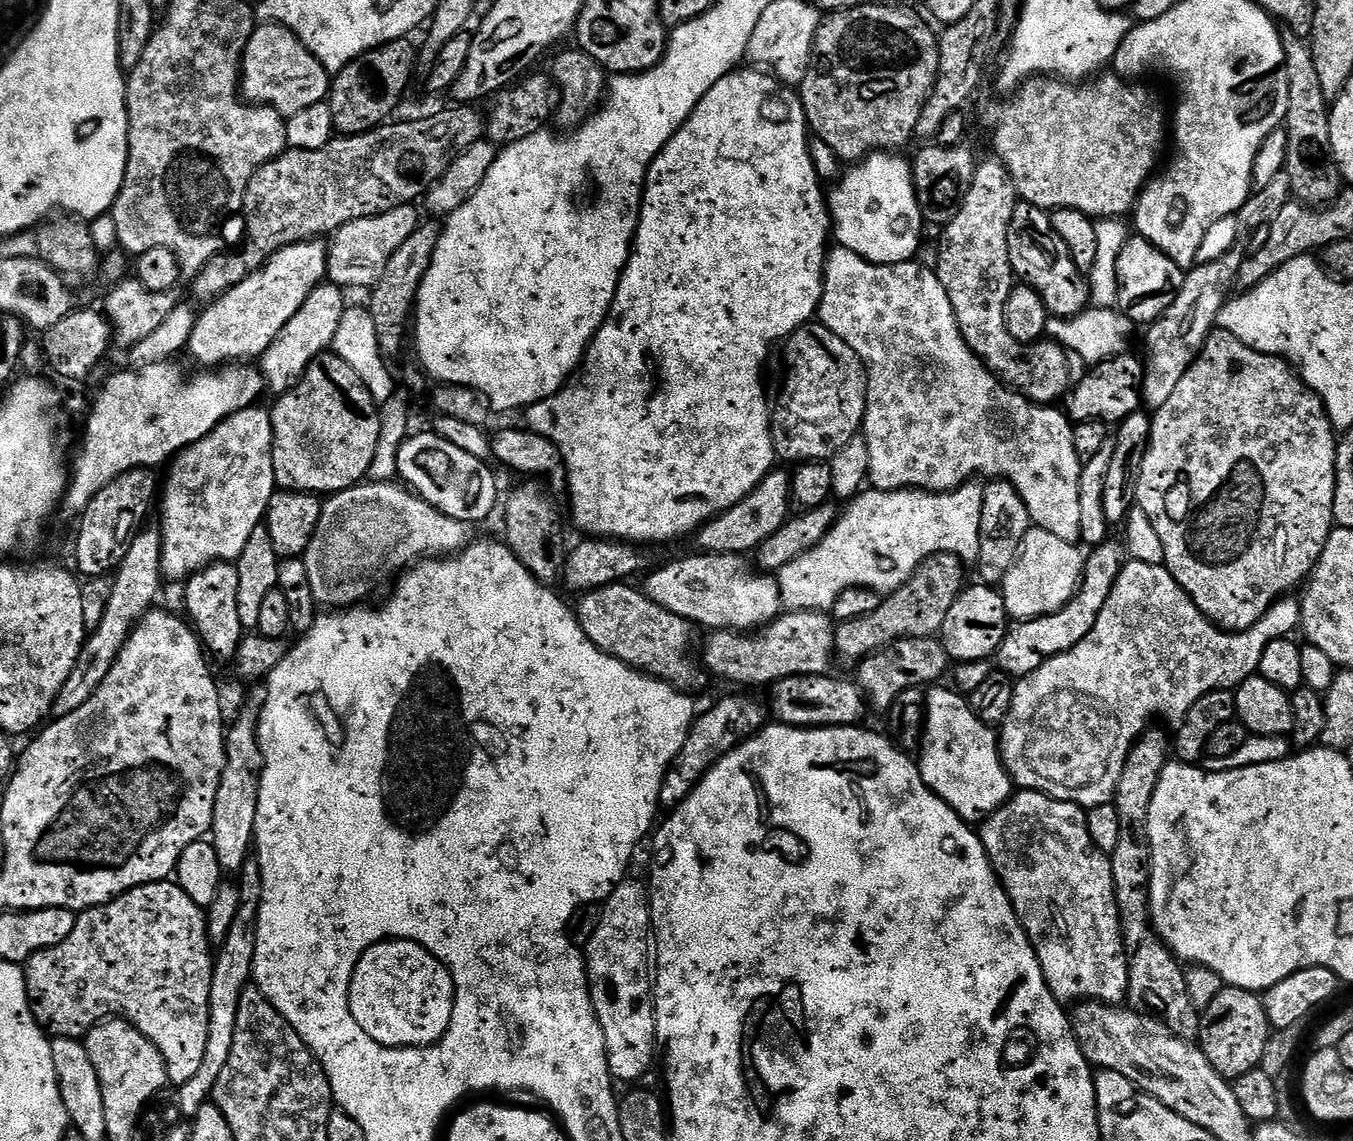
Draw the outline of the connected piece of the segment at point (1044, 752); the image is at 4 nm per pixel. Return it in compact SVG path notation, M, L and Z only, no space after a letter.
M1128 560L1116 578L1116 584L1110 590L1110 596L1106 598L1106 606L1102 606L1102 614L1098 614L1098 622L1094 622L1094 630L1090 630L1090 634L1086 634L1086 638L1082 638L1082 642L1078 642L1078 646L1074 646L1069 652L1063 652L1050 658L1045 664L1038 666L1038 670L1034 670L1016 684L1010 714L1006 714L1003 724L998 728L1000 757L1004 763L1004 769L1012 778L1013 785L1020 790L1044 792L1056 800L1079 804L1085 810L1113 803L1116 799L1118 778L1122 778L1122 770L1126 766L1126 758L1136 739L1153 722L1169 720L1169 725L1178 725L1186 718L1186 710L1190 710L1190 706L1194 706L1194 702L1198 702L1198 698L1202 698L1202 694L1210 694L1214 690L1236 689L1246 678L1257 675L1262 662L1262 650L1266 650L1266 646L1270 646L1270 642L1291 637L1292 631L1295 633L1299 629L1300 600L1288 599L1292 598L1277 600L1261 620L1254 622L1254 626L1241 632L1226 632L1222 628L1217 628L1211 620L1204 617L1196 603L1190 598L1190 594L1186 594L1186 590L1182 590L1182 586L1178 586L1178 582L1169 574L1163 564L1150 566L1146 562Z

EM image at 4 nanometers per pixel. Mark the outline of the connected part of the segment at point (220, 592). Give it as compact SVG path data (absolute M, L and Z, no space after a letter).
M235 563L209 564L202 571L192 573L183 588L184 604L188 607L186 616L200 637L200 643L213 657L216 655L220 660L231 661L246 635L242 618L238 618L238 570Z

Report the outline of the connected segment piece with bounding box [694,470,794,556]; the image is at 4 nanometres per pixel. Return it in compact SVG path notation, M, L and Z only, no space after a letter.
M773 470L749 496L742 498L742 502L738 502L730 510L718 514L713 520L696 529L694 541L696 540L697 546L700 547L697 549L701 553L714 556L755 553L760 544L766 542L766 538L773 536L790 519L793 508L791 475L787 471L784 473Z

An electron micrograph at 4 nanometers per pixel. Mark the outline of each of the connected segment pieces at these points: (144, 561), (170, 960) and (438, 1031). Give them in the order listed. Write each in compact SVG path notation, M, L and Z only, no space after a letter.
M141 530L136 533L128 548L126 558L116 569L114 573L116 581L113 582L112 593L108 596L108 605L105 606L104 613L100 616L100 625L93 632L91 629L70 678L66 678L62 690L58 690L58 698L51 711L53 717L59 718L66 714L74 714L78 706L86 706L86 702L90 702L98 686L102 686L106 674L110 674L118 654L126 646L132 629L144 615L152 611L157 603L156 595L160 592L160 580L162 581L160 534L156 530L148 531Z
M161 882L132 888L109 904L79 913L70 938L28 959L24 981L28 987L28 1004L45 1032L53 1037L69 1036L80 1040L91 1028L109 1018L126 1020L158 1046L166 1062L169 1081L179 1086L198 1074L206 1054L213 963L214 948L208 942L205 909L190 902L190 894L183 892L179 884Z
M381 940L368 947L351 978L348 1005L362 1030L387 1048L422 1048L444 1037L453 1017L456 987L440 960L412 940Z

